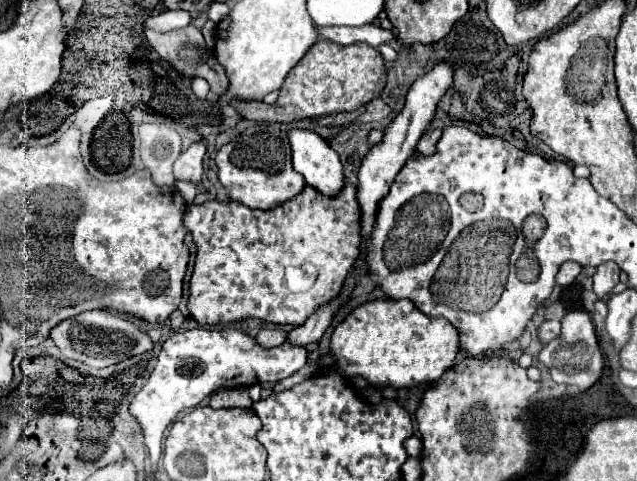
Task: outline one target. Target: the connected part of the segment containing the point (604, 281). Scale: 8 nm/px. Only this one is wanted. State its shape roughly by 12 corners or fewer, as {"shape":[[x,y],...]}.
{"shape":[[604,262],[594,274],[594,292],[606,298],[618,284],[620,268]]}

